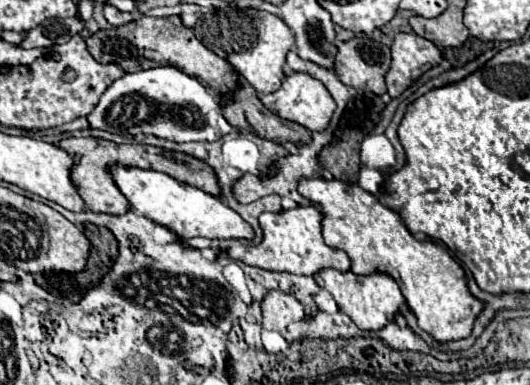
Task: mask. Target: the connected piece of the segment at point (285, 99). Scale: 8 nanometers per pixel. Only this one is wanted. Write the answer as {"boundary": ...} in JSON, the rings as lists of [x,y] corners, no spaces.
{"boundary":[[[304,73],[288,75],[278,91],[274,91],[270,95],[260,95],[260,101],[264,103],[264,107],[268,111],[278,115],[280,119],[294,121],[294,123],[306,127],[308,131],[324,131],[336,109],[336,103],[332,99],[332,95],[328,93],[328,89],[320,81],[316,81],[314,77],[304,75]]]}

